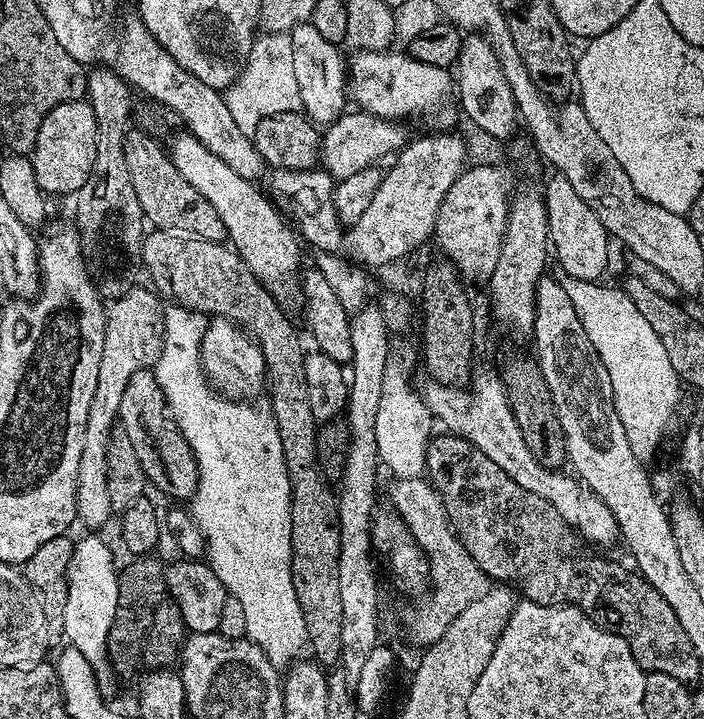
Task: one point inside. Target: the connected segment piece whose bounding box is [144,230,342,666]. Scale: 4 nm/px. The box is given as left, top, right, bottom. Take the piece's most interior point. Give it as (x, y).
(207, 276)

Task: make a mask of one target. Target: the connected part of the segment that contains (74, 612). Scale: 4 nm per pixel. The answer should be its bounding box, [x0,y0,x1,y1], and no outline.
[62,534,118,698]

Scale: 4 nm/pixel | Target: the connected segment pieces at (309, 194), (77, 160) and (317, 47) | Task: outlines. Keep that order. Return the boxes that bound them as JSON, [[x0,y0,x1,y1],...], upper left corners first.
[[271,168,346,254],[30,100,97,194],[290,22,346,126]]

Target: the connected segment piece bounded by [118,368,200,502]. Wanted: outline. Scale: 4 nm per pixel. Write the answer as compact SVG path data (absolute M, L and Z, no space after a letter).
M143 368L130 377L130 382L126 385L126 391L122 393L122 406L120 407L119 427L124 428L127 437L130 438L131 445L134 446L135 453L138 454L138 462L141 463L145 472L147 483L158 491L165 492L168 496L173 496L176 502L191 501L196 493L196 487L200 481L198 466L182 430L177 426L174 414L166 402L166 394L162 394L162 386L158 386L158 378L152 368Z

